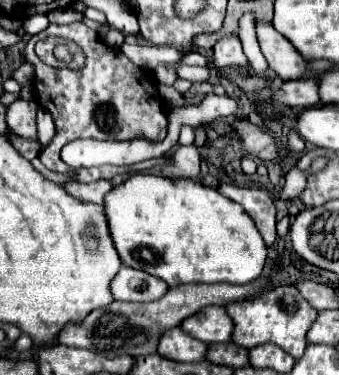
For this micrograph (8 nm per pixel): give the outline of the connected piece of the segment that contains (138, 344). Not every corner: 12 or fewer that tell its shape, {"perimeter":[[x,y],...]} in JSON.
{"perimeter":[[248,285],[170,287],[150,303],[112,301],[68,323],[58,343],[106,357],[148,355],[206,305],[254,297]]}

